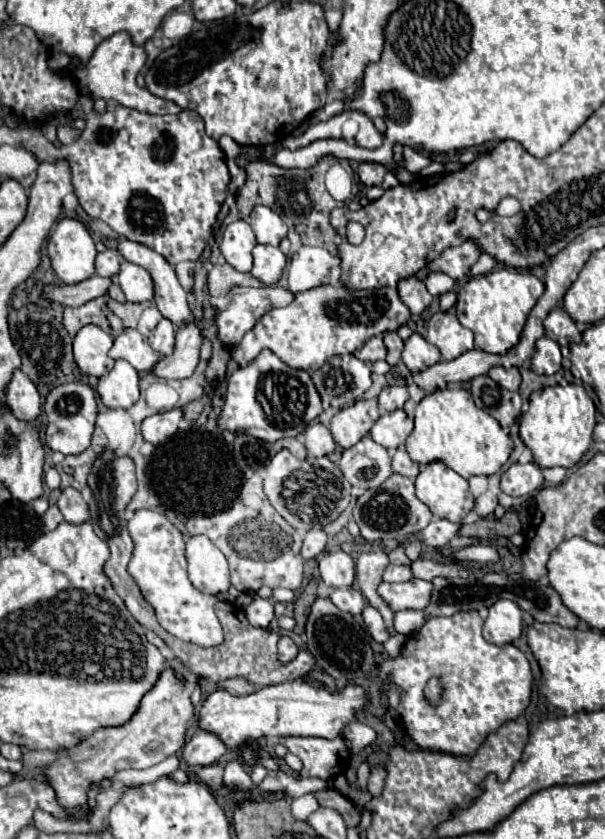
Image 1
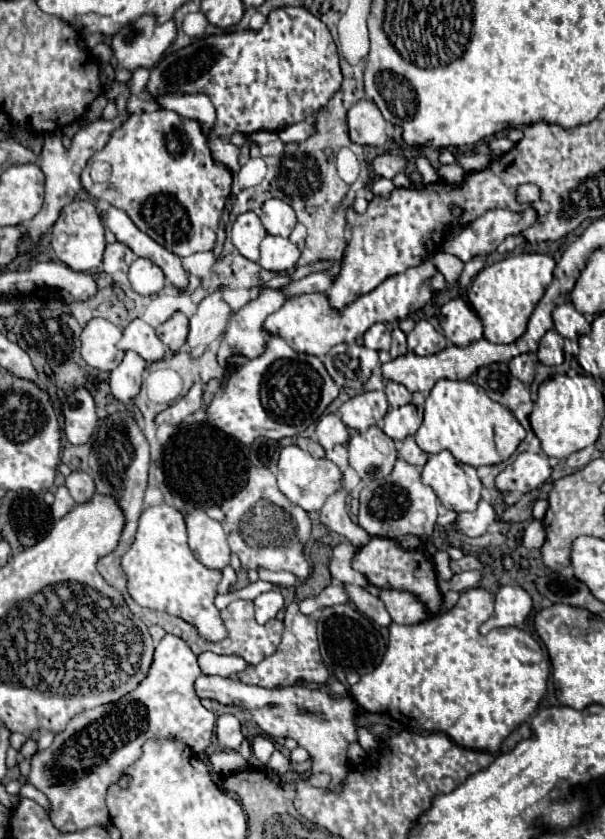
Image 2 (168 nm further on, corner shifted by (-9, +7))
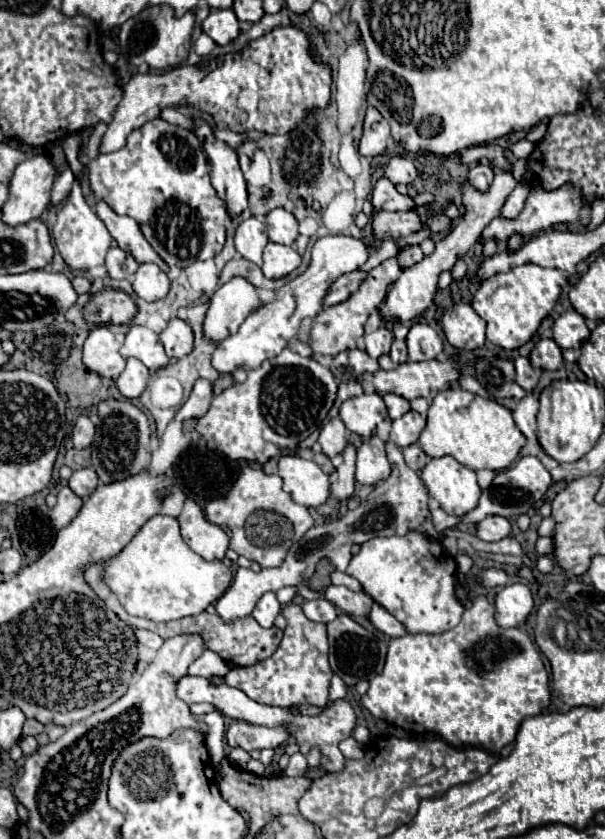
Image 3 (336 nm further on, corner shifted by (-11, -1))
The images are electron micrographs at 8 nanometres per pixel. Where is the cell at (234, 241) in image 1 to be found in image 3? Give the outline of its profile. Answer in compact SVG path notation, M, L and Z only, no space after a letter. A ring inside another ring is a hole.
M250 217L250 219L242 221L236 229L234 241L236 241L236 251L244 259L248 259L256 265L262 265L262 251L268 245L268 231L260 219Z

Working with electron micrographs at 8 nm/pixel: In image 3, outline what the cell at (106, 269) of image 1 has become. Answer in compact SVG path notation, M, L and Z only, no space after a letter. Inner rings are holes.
M110 247L106 255L106 269L112 279L132 279L138 269L138 263L120 247Z

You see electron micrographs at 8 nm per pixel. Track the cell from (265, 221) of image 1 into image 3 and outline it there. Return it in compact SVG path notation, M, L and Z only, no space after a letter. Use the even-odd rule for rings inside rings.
M274 209L266 215L266 225L268 225L268 235L270 241L282 243L282 245L292 245L298 237L298 221L292 213L286 209Z

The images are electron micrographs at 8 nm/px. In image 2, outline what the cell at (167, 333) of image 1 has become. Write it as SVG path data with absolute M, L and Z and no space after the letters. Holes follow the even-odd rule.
M174 313L166 323L162 323L160 327L156 327L156 335L160 337L160 341L172 349L172 351L180 351L186 343L186 335L188 335L188 317L184 313Z

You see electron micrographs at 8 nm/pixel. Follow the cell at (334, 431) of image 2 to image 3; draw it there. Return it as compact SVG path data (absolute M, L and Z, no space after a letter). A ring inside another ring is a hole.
M334 417L330 419L322 431L320 431L320 437L318 437L318 443L322 447L322 451L328 455L328 457L334 457L338 453L344 451L344 447L348 445L348 431L342 423L340 417Z

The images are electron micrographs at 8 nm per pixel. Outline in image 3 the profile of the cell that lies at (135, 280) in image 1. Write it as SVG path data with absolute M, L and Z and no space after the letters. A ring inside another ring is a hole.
M142 263L132 277L132 285L138 297L142 297L144 301L158 301L168 295L170 279L158 265Z

